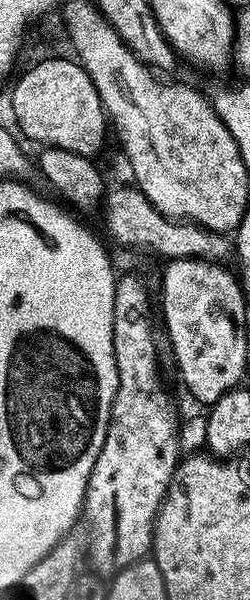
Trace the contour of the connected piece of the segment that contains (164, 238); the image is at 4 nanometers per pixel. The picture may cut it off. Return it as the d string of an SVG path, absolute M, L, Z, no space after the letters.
M137 185L118 186L107 189L101 203L102 218L106 221L106 230L122 246L131 246L134 250L147 250L150 254L159 254L162 260L175 258L196 258L211 262L222 262L231 257L232 242L227 235L217 234L185 220L165 218L150 203L148 196Z

